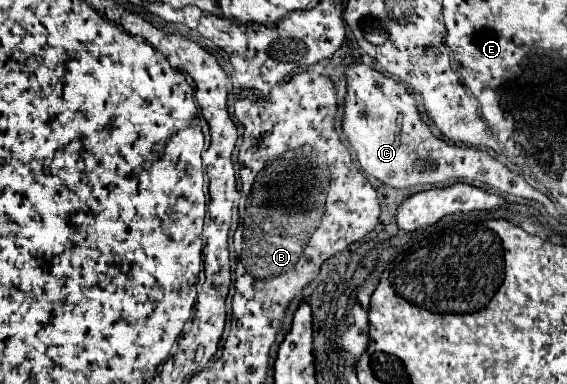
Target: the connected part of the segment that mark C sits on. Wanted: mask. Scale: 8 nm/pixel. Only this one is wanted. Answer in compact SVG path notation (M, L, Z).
M351 64L347 68L347 100L343 116L343 132L357 154L361 168L393 188L441 188L453 180L479 180L501 194L529 198L541 204L551 200L531 188L519 174L491 158L485 150L447 144L437 138L421 120L413 94L397 80L373 70L367 64Z

